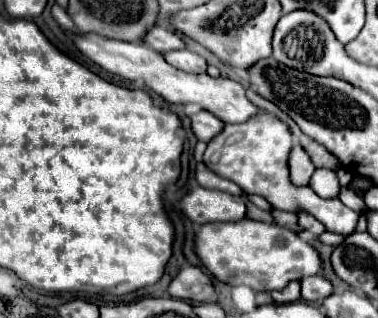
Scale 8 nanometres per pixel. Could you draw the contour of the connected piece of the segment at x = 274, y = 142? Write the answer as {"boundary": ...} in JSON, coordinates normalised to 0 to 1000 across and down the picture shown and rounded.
{"boundary":[[[685,346],[664,377],[643,390],[595,390],[595,409],[548,453],[542,516],[569,547],[632,579],[653,610],[696,616],[728,660],[754,667],[812,667],[860,704],[870,730],[923,742],[939,723],[950,673],[923,660],[892,623],[849,623],[817,585],[780,585],[765,547],[765,484],[775,465],[770,415],[754,384]]]}

